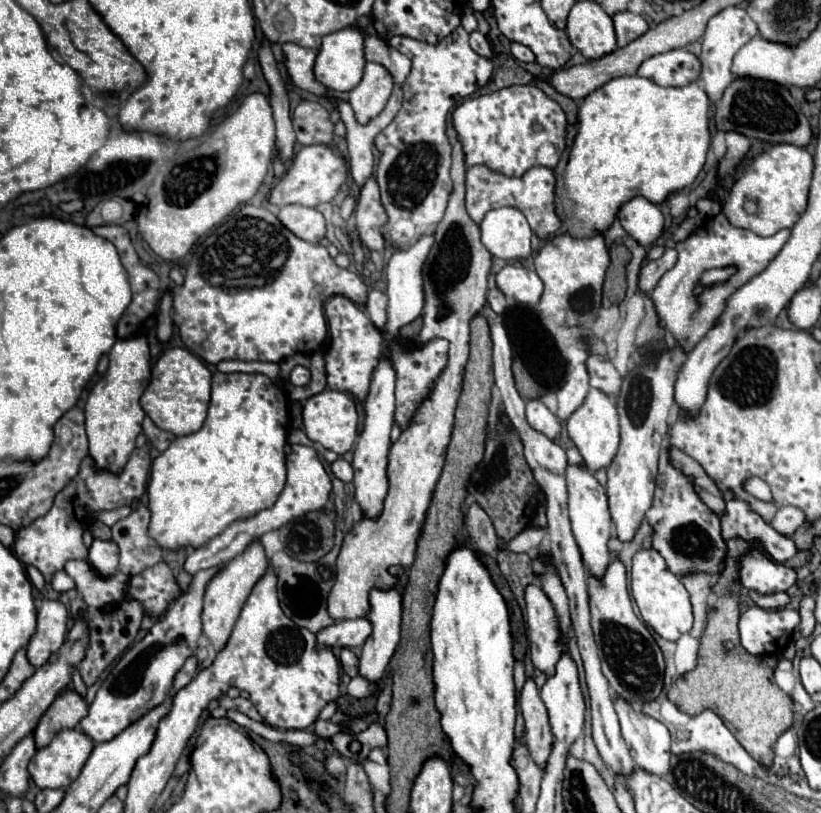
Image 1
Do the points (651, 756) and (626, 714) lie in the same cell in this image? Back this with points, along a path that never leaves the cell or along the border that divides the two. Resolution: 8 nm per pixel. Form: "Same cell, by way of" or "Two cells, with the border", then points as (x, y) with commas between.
Same cell, by way of (650, 756), (627, 724)

